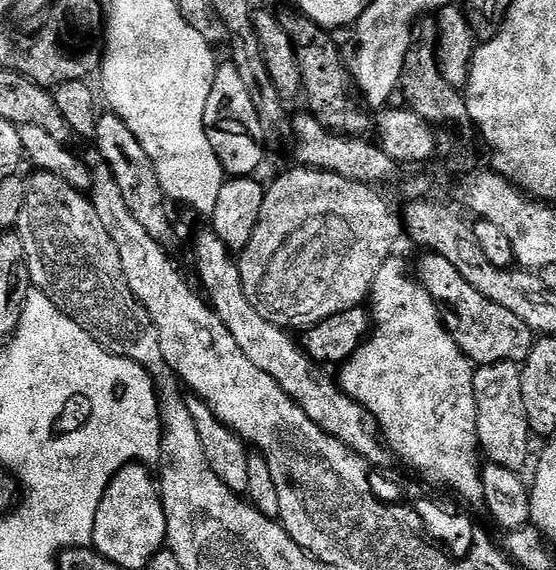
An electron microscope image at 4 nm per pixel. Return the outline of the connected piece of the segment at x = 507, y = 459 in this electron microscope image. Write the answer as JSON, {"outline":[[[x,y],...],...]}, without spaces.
{"outline":[[[486,364],[474,373],[474,397],[478,399],[478,443],[490,455],[491,465],[521,473],[522,466],[530,460],[530,423],[522,397],[522,369],[514,364]]]}

